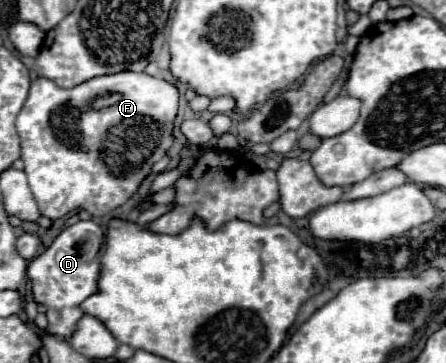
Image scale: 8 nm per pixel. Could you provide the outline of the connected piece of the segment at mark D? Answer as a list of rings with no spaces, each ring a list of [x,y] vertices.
[[[88,220],[88,222],[76,222],[74,226],[64,228],[52,246],[38,258],[34,258],[28,266],[28,278],[32,280],[32,292],[34,300],[38,304],[44,304],[46,316],[48,316],[48,332],[56,336],[70,336],[76,322],[84,316],[80,310],[80,304],[96,292],[96,280],[100,274],[100,262],[98,256],[100,248],[104,244],[104,230]]]

